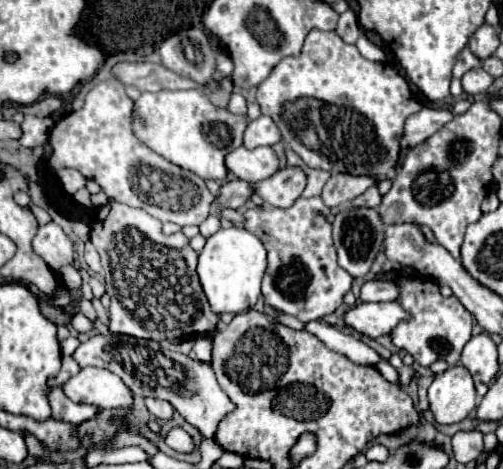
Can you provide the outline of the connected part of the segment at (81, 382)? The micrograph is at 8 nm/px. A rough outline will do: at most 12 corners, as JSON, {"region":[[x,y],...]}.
{"region":[[98,367],[62,387],[76,403],[128,407],[132,391]]}

